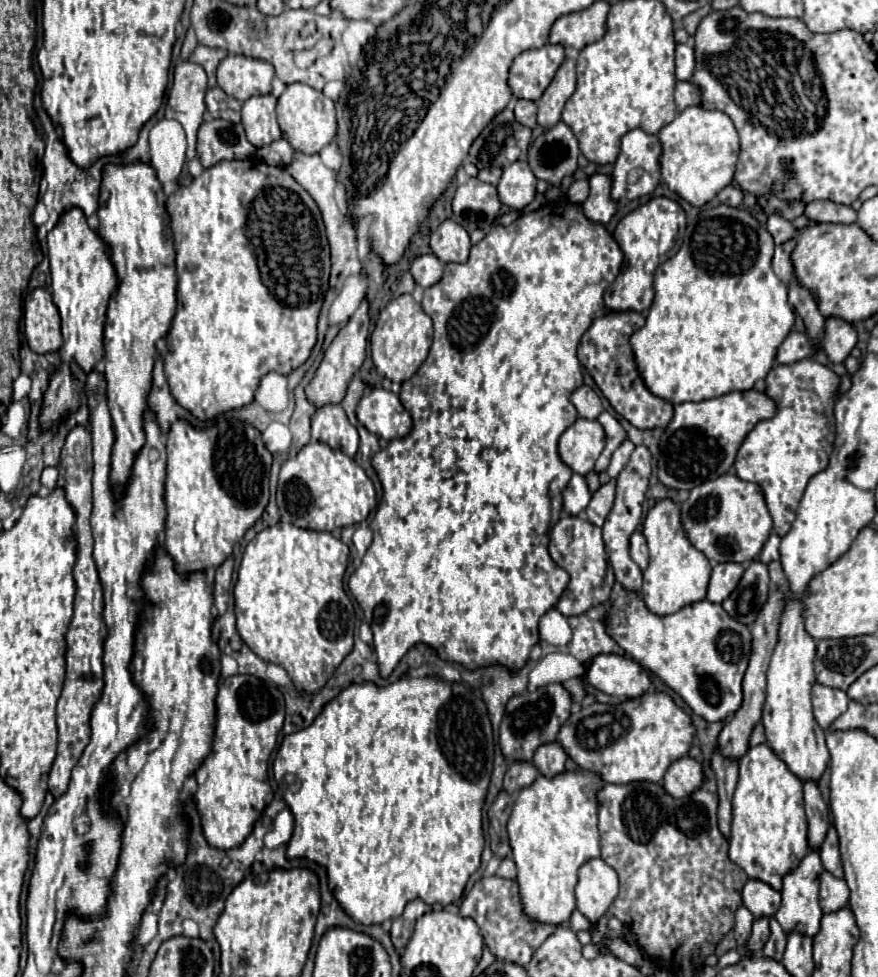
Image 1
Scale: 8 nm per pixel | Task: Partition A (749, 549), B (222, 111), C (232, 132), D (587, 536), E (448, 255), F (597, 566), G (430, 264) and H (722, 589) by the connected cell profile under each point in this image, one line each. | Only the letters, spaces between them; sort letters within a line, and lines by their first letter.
A
B
C
D F
E
G
H

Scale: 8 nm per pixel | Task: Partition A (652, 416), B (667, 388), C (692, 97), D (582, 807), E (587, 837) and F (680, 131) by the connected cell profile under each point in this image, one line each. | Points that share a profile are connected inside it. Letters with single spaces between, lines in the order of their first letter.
A
B
C
D E
F

